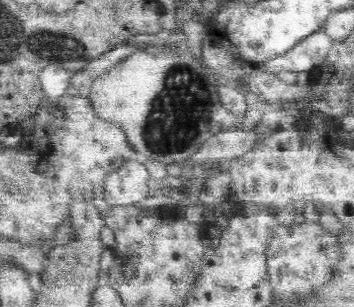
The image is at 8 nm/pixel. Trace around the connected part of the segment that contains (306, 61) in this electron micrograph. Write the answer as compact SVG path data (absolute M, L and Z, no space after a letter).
M320 26L316 32L308 34L293 49L281 57L273 58L262 65L254 65L261 72L276 76L284 71L310 71L312 68L319 66L320 62L326 58L333 38Z

